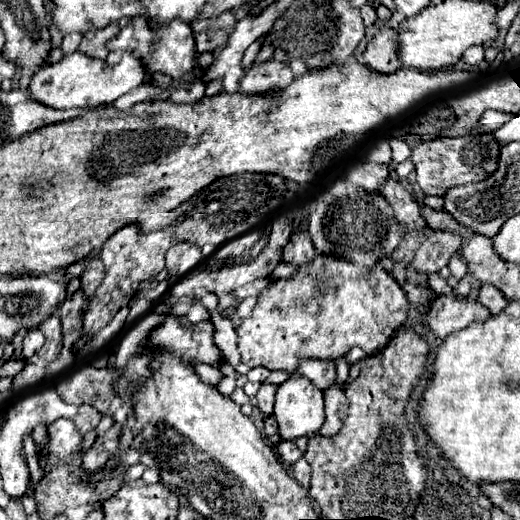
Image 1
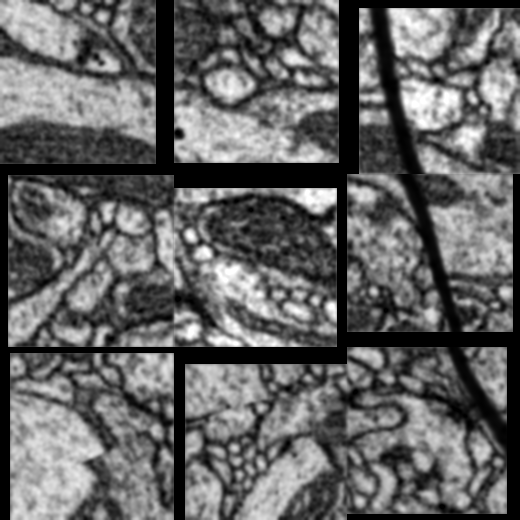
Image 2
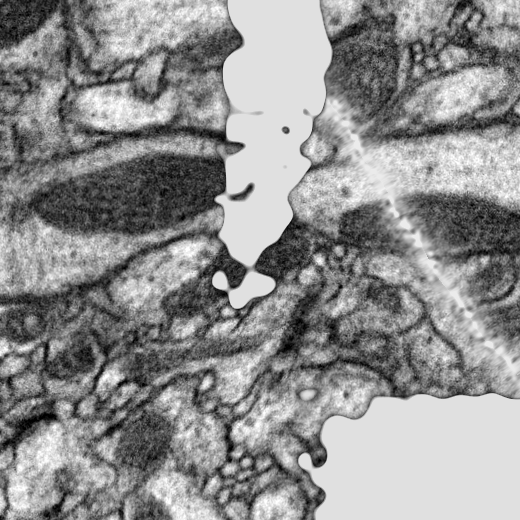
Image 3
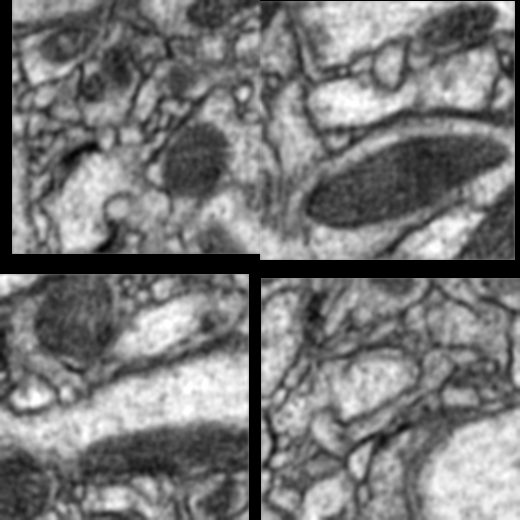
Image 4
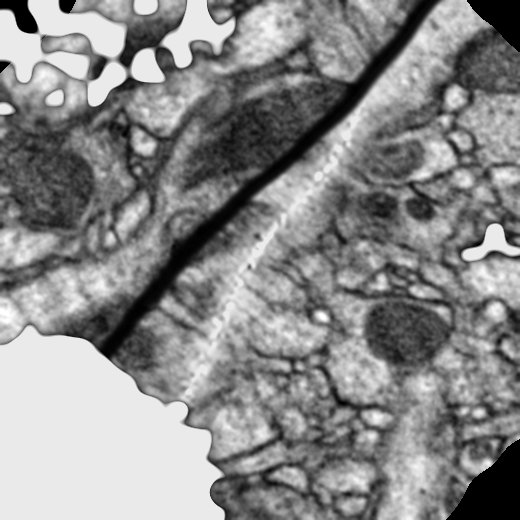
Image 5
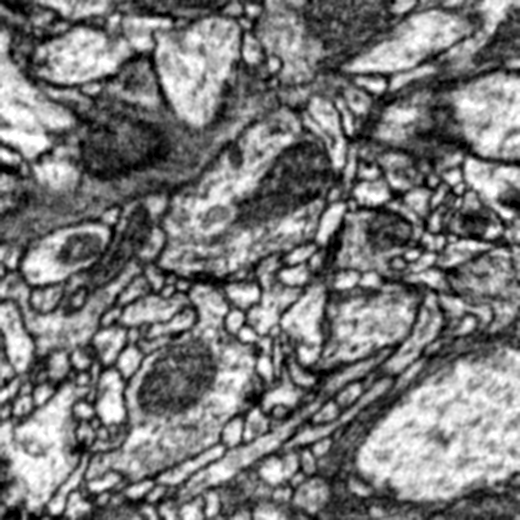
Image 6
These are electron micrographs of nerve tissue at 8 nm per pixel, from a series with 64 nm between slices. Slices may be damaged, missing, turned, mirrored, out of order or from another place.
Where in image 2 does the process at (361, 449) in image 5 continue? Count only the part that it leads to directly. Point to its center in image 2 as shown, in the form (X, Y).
(228, 502)

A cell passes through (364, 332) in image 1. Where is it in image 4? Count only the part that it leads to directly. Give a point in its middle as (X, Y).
(354, 388)

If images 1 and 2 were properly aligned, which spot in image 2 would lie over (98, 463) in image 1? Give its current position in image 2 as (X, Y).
(355, 481)

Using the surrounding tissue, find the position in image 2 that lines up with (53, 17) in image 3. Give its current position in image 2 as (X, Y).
(515, 22)

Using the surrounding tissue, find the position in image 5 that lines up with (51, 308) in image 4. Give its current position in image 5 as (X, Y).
(65, 166)

